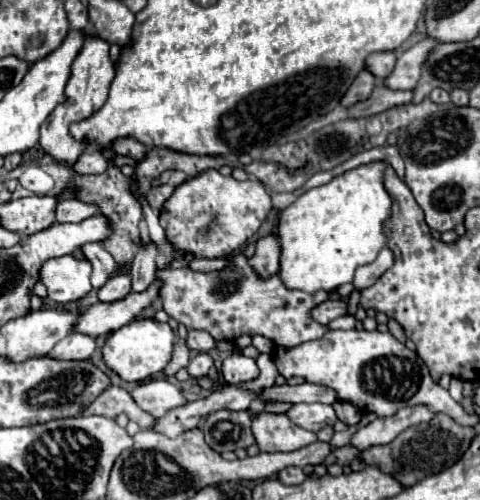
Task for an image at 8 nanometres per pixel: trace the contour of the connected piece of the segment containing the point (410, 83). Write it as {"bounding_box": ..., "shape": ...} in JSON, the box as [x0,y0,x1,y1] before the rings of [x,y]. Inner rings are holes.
{"bounding_box":[383,37,437,91],"shape":[[[425,37],[423,41],[419,41],[417,45],[401,53],[397,57],[397,63],[391,75],[383,79],[383,85],[393,91],[415,89],[421,75],[421,65],[425,63],[425,57],[429,55],[429,49],[433,49],[433,45],[437,45],[437,41],[433,41],[431,37]]]}

